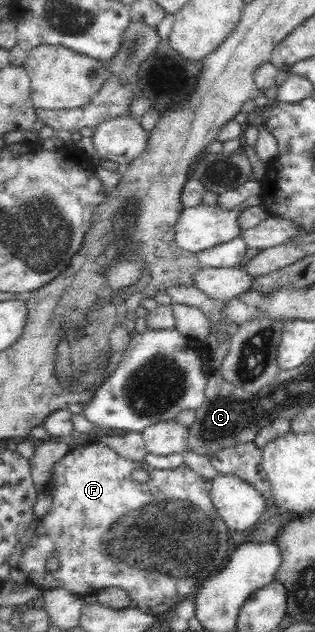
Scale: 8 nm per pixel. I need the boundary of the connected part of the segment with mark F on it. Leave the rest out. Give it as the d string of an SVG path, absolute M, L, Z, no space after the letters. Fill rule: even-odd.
M87 442L85 444L72 445L70 452L60 462L56 462L54 468L52 468L52 478L48 482L47 490L44 491L48 492L50 497L52 497L52 508L38 522L36 536L23 550L17 568L24 574L27 582L36 585L42 592L58 590L58 587L62 587L71 594L76 594L84 599L85 596L97 594L100 590L104 590L104 588L120 587L130 596L131 600L136 602L138 609L154 616L164 613L170 610L174 604L177 605L182 600L196 594L200 588L200 582L216 574L227 563L229 558L228 552L226 552L228 550L228 527L220 519L218 511L212 505L212 500L210 499L211 490L212 482L196 475L184 463L172 470L160 470L147 464L144 459L134 462L121 458L115 450L102 443ZM137 469L146 470L149 473L150 479L142 483L132 480L131 474ZM50 554L55 554L59 560L59 567L55 571L46 570L46 562L48 562Z

